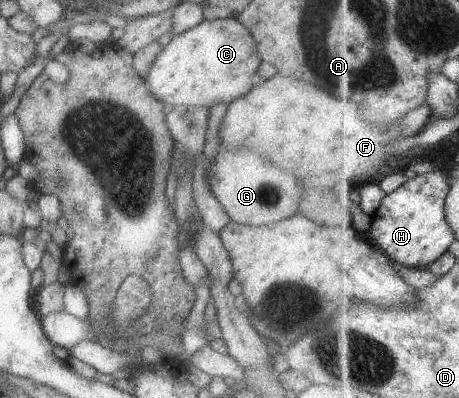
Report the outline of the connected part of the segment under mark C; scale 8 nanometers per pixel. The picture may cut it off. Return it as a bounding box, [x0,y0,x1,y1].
[144,16,261,109]

